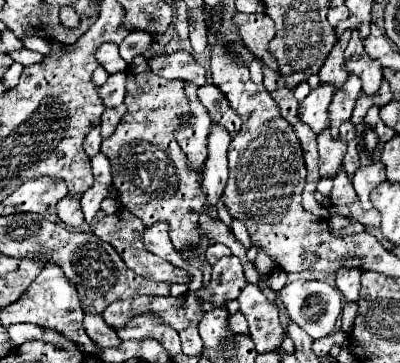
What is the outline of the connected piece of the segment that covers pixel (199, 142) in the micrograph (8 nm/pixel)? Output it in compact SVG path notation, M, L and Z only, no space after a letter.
M185 83L185 94L194 118L191 123L186 121L180 125L180 129L176 131L176 141L182 147L182 151L186 153L190 169L194 169L202 175L204 163L208 157L207 136L212 121L206 108L198 101L197 89L197 85Z

